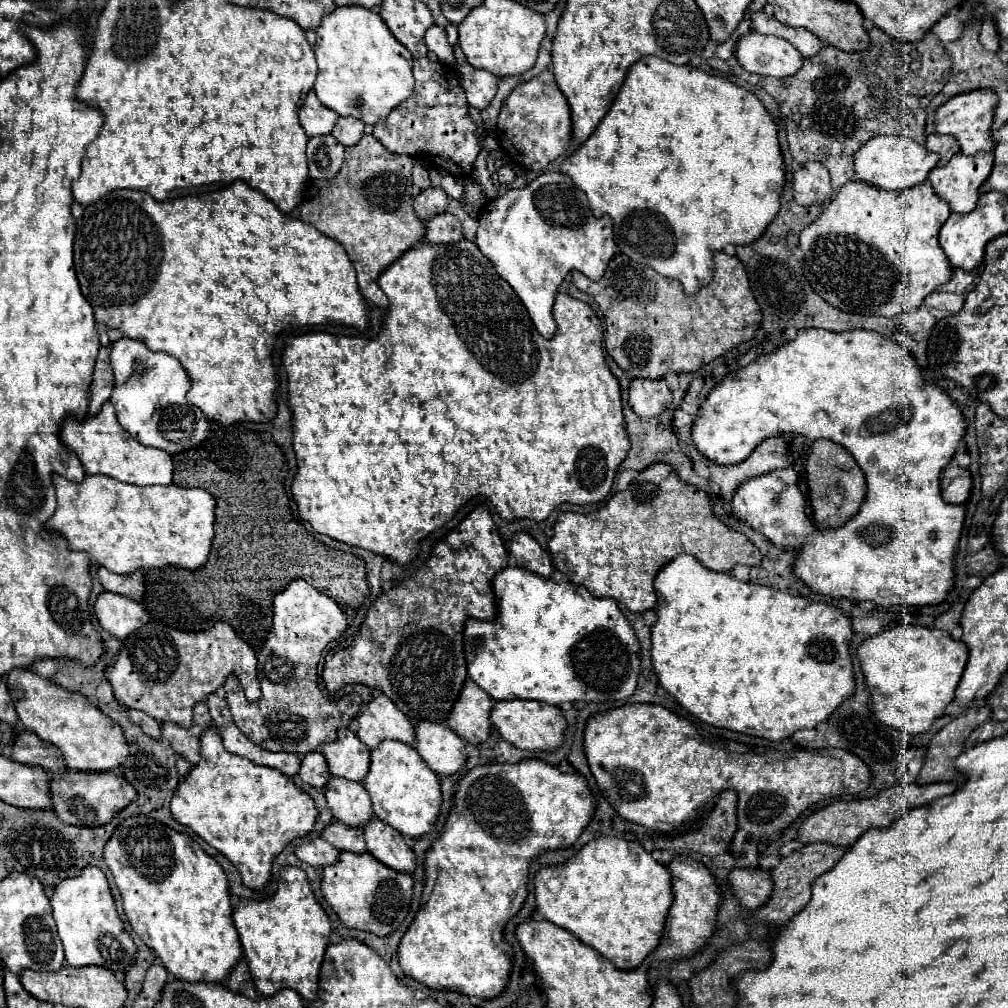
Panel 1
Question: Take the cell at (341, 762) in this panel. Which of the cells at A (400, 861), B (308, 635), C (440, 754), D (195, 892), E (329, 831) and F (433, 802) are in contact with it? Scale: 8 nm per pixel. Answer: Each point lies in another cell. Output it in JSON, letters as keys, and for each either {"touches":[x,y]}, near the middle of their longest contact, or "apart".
{"A":"apart","B":{"touches":[332,739]},"C":"apart","D":"apart","E":"apart","F":{"touches":[368,766]}}

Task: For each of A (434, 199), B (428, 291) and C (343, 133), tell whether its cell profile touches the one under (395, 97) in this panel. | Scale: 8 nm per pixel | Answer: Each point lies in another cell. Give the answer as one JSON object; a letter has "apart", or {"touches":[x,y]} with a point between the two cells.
{"A":"apart","B":"apart","C":{"touches":[354,117]}}

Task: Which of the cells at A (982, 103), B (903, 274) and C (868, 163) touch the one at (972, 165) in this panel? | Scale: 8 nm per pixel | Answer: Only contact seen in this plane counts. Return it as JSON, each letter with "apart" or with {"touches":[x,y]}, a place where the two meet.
{"A":{"touches":[975,153]},"B":{"touches":[938,196]},"C":{"touches":[929,171]}}

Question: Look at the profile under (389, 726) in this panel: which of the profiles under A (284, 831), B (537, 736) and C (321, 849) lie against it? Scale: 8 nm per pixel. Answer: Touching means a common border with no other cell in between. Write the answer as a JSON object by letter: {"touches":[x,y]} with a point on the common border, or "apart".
{"A":"apart","B":"apart","C":"apart"}

